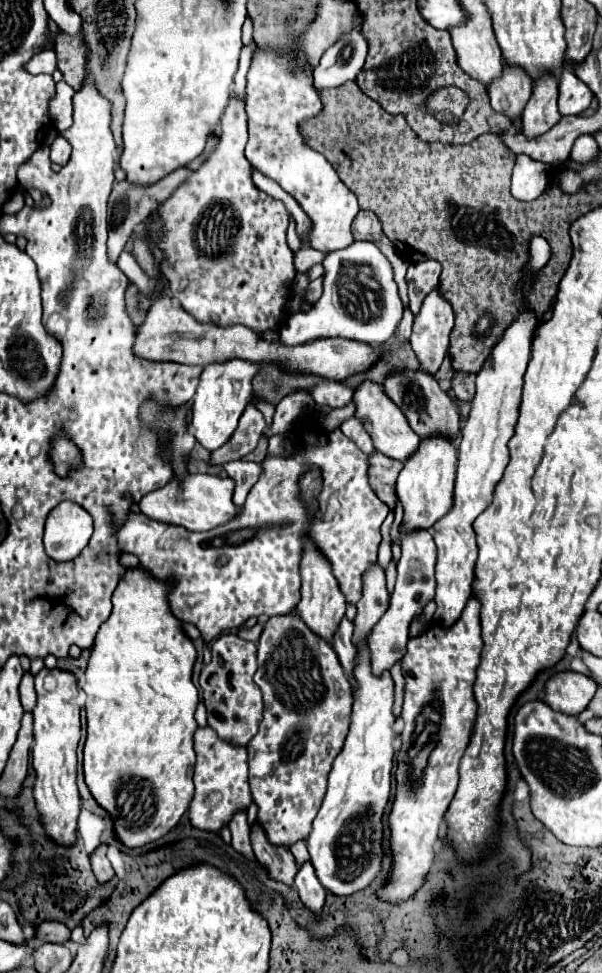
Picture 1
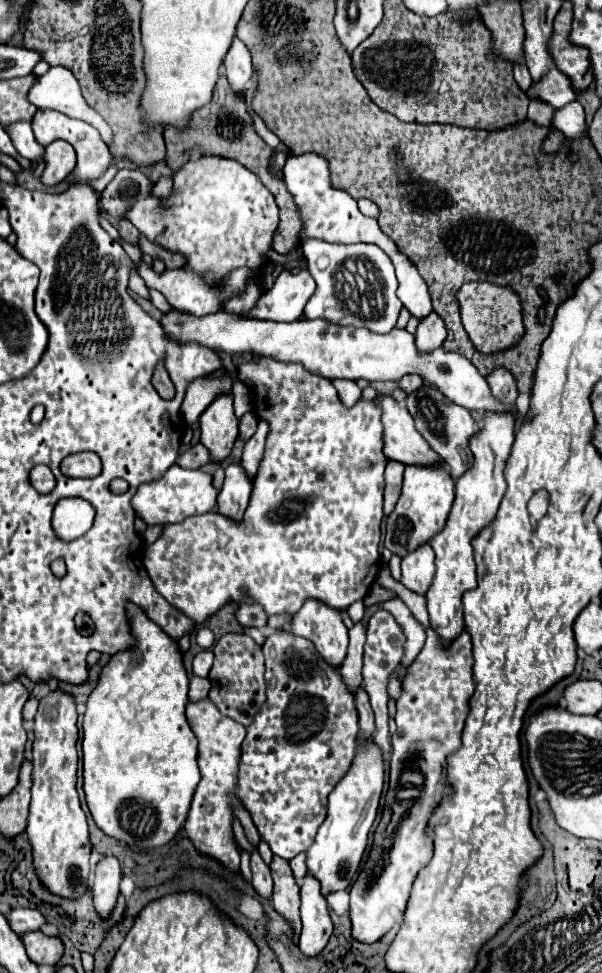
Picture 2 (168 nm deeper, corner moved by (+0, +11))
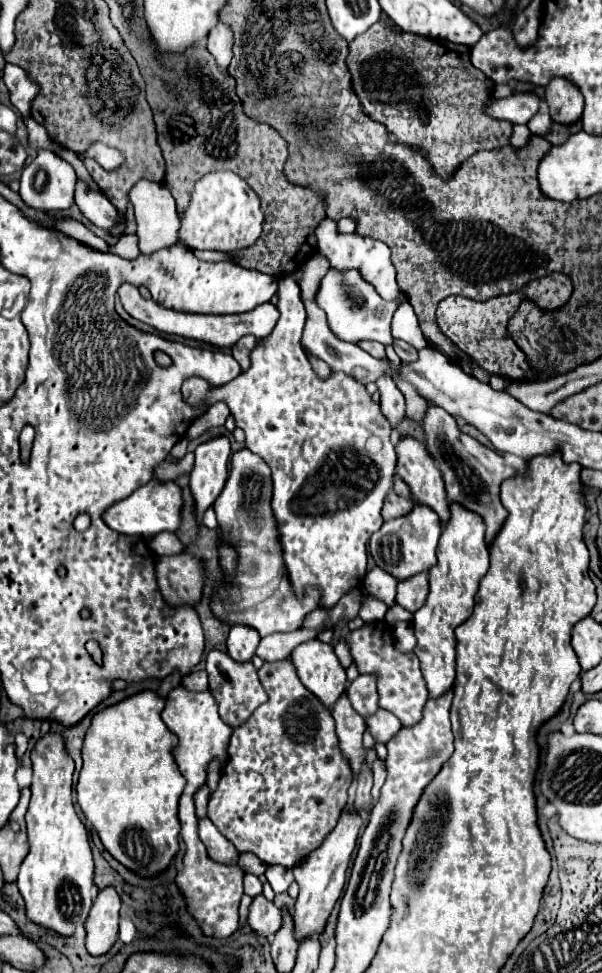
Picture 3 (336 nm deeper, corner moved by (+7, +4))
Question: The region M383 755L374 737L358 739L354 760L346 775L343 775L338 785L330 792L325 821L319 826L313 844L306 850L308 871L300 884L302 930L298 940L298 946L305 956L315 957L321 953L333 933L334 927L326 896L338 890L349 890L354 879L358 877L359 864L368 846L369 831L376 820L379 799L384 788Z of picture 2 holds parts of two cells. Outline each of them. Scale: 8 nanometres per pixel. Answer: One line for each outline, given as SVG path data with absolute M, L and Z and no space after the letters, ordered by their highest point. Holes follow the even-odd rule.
M374 737L358 739L349 770L329 794L325 821L319 826L313 844L306 850L307 869L321 883L323 896L338 890L349 890L358 877L359 864L368 846L369 831L376 820L384 788L383 755Z
M307 871L300 884L300 919L302 930L298 940L298 946L305 956L315 957L321 953L326 948L328 940L330 940L330 936L333 933L333 922L325 898L326 896L323 896L321 893L321 883Z

